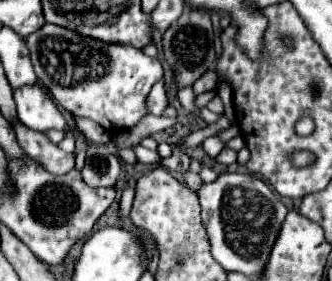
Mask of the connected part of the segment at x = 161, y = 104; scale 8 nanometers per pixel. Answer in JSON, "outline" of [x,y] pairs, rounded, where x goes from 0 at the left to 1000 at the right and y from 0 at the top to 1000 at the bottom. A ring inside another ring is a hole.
{"outline":[[[494,274],[455,317],[443,345],[440,377],[446,402],[470,413],[485,413],[506,377]]]}

